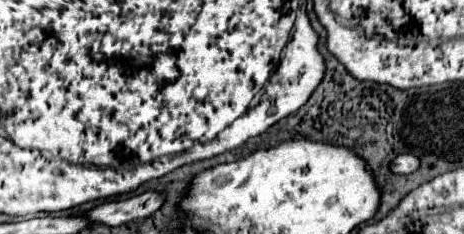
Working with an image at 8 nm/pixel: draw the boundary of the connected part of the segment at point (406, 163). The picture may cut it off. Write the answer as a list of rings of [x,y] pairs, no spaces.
[[[407,153],[407,155],[399,155],[399,157],[393,161],[391,171],[393,171],[393,173],[413,173],[413,171],[419,169],[419,165],[421,165],[419,157]]]

